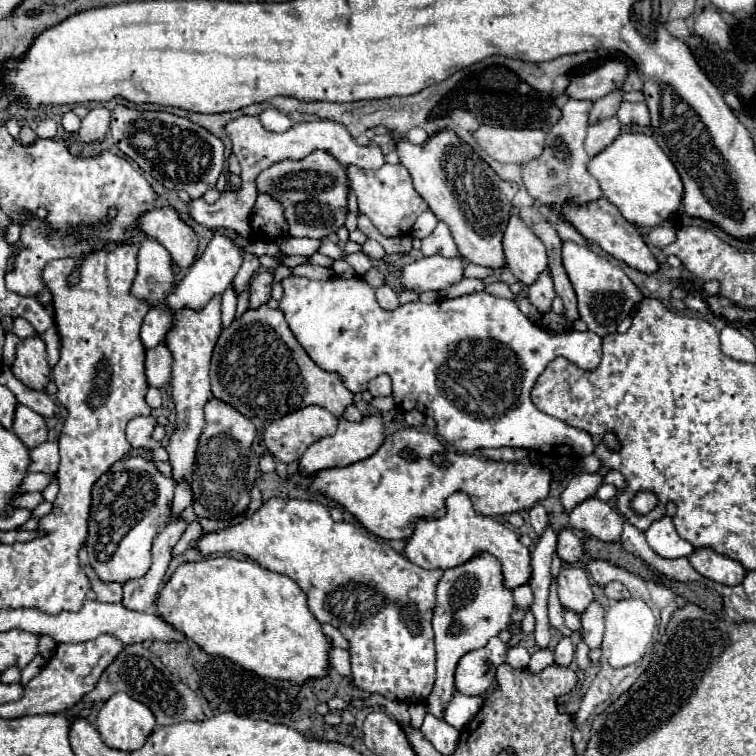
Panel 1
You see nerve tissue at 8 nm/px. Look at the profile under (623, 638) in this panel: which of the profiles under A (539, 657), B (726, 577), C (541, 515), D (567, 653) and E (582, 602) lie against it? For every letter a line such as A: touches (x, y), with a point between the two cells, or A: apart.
A: apart
B: apart
C: apart
D: apart
E: apart

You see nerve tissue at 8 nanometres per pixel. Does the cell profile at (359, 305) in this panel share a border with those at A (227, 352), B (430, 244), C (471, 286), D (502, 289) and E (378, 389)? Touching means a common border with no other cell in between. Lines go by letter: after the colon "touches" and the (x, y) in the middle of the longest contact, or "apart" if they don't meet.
A: touches (309, 355)
B: apart
C: touches (461, 295)
D: touches (500, 296)
E: touches (380, 375)

